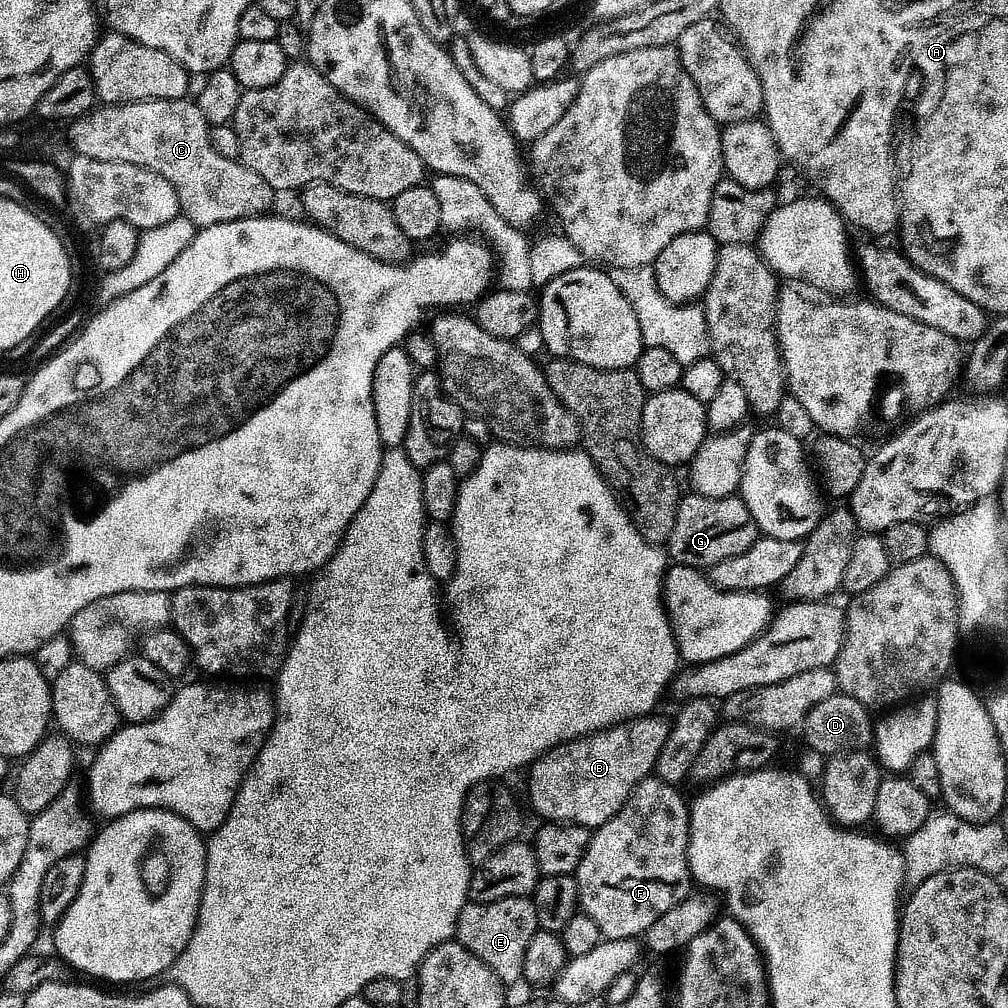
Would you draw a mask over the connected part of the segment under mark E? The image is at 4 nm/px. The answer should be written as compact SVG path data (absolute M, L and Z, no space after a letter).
M523 896L489 904L465 904L456 923L455 939L480 959L500 979L501 984L511 986L523 978L524 968L526 972L529 967L530 942L537 940L540 931L536 901Z

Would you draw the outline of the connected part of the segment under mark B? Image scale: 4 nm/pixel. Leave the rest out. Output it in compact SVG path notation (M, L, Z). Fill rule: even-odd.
M651 714L643 719L631 720L628 723L619 724L616 727L608 728L602 732L596 732L591 736L581 739L571 740L568 743L561 744L557 748L553 748L550 752L543 755L531 765L530 772L532 777L528 780L528 796L532 799L532 808L541 816L544 822L563 822L565 824L581 824L584 828L595 830L601 828L606 822L610 822L610 818L614 818L626 806L626 802L634 794L634 790L643 782L649 779L657 771L657 760L662 754L663 747L666 746L667 739L670 738L672 732L672 724L667 720L659 720L656 714Z

